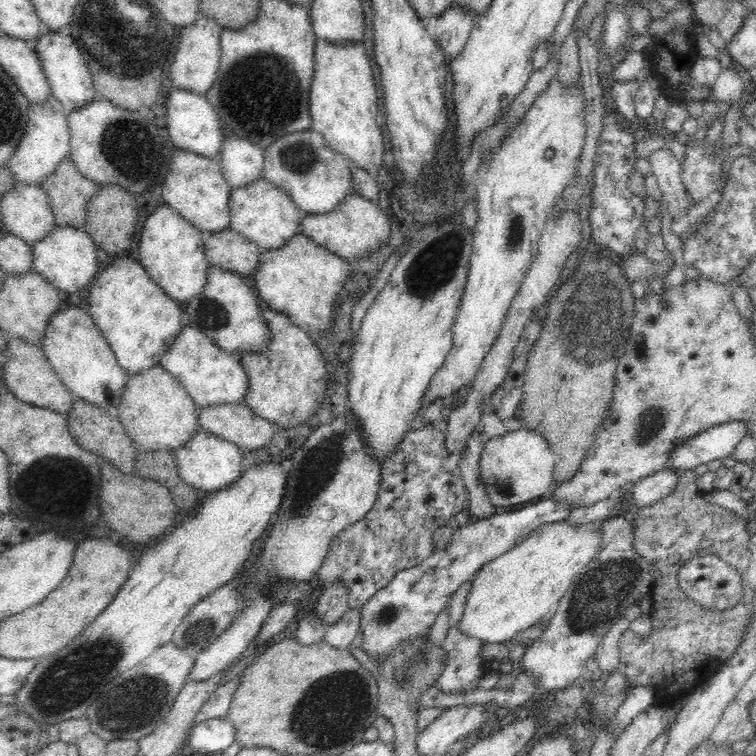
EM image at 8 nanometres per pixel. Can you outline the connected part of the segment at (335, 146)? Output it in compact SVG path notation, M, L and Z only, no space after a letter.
M324 39L315 40L315 71L312 77L311 89L309 92L309 111L311 114L311 129L319 132L327 140L328 146L330 146L332 150L336 150L340 153L350 162L350 164L376 174L376 170L380 168L384 156L382 131L380 131L380 124L376 121L376 118L378 118L378 89L376 89L374 74L372 73L372 68L370 67L370 57L366 55L366 49L364 49L361 42L348 41L347 43L328 43L328 41L324 41Z

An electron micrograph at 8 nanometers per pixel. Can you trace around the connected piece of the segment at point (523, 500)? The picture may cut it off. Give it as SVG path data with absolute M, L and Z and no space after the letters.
M521 427L504 436L484 441L480 456L480 482L484 483L486 497L494 508L512 510L548 496L556 482L553 480L555 454L540 433Z

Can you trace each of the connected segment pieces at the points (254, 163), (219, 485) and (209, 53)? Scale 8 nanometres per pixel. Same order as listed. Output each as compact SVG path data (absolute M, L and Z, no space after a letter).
M225 136L221 146L221 169L231 188L242 188L263 177L264 151L238 136Z
M200 431L182 448L174 452L178 474L201 496L220 492L240 478L244 451L236 444Z
M200 15L196 22L180 32L180 44L176 50L176 58L170 66L172 86L178 90L188 90L196 94L206 94L216 82L221 59L221 27L212 19Z

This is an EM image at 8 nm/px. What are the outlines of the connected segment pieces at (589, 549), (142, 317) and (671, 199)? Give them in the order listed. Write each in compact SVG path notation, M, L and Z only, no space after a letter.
M558 521L539 526L526 540L476 570L458 629L487 643L510 641L519 632L548 616L581 570L600 551L602 527L597 523L572 526Z
M116 259L99 272L89 286L89 313L110 343L119 366L128 376L136 376L160 366L169 345L181 333L184 307L170 299L144 270L140 261Z
M669 148L654 150L647 160L671 216L684 215L690 199L686 197L684 185L680 184L681 162Z

